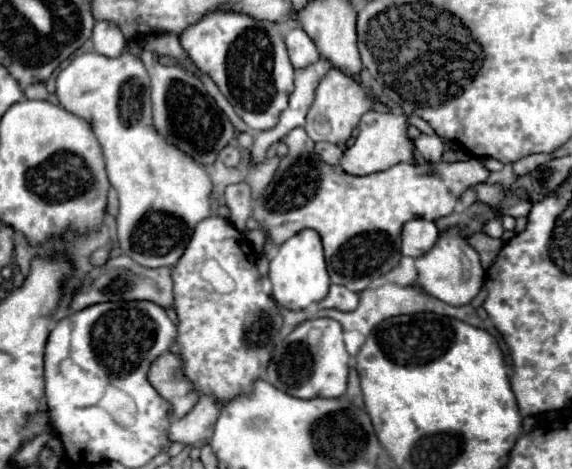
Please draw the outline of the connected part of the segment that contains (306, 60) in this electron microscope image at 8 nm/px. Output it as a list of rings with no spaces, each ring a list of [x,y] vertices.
[[[291,26],[285,32],[285,46],[289,52],[289,60],[295,70],[307,68],[319,60],[319,52],[315,50],[315,44],[311,38],[303,32],[301,26]]]

